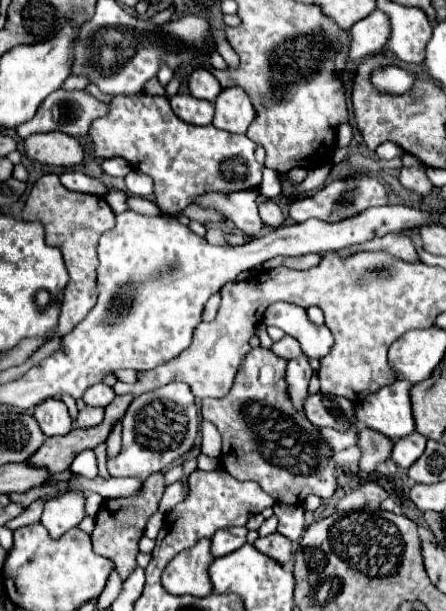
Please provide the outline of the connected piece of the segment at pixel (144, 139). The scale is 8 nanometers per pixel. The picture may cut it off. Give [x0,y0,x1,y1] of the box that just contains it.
[89,93,261,213]

